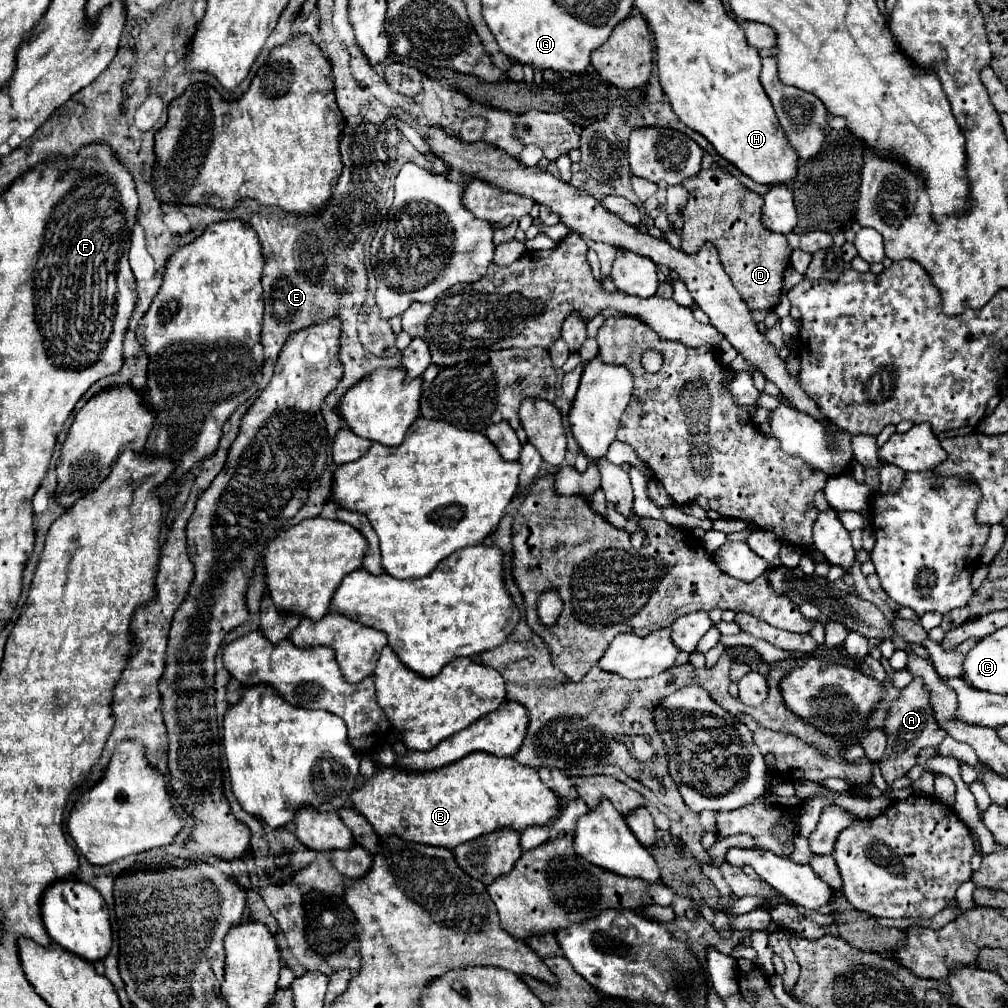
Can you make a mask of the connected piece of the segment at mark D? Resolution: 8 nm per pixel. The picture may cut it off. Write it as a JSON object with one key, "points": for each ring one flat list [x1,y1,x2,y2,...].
{"points":[[704,152,702,168,696,176,682,184,690,192,690,200,682,210,682,250,698,252,702,242,712,242,720,254,720,262,730,276,734,288,750,310,772,310,782,296,784,272,790,264,792,248,784,234,772,232,762,224,762,196,748,190,726,168,716,166,714,158]]}

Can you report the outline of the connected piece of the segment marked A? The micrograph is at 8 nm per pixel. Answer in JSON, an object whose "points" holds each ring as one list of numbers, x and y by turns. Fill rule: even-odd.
{"points":[[912,680,904,690,900,690,900,696,894,702,894,706,886,718,884,732,888,736,888,748,880,760,880,770,882,770,886,784,892,786,894,780,902,778,916,764,914,758,920,748,940,744,946,738,940,724,936,724,936,720,932,720,932,706,928,704,928,690,924,688,924,684,920,684,920,680]]}

